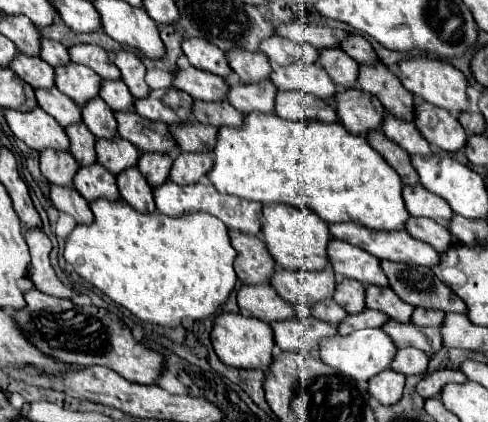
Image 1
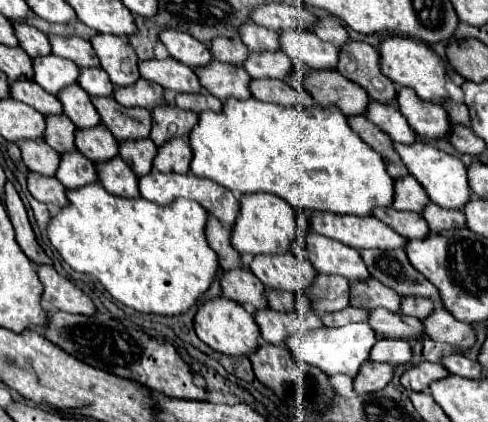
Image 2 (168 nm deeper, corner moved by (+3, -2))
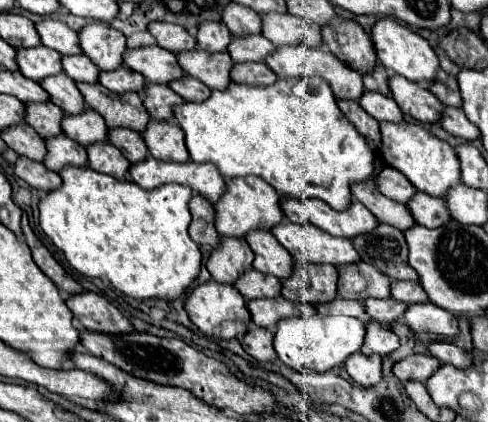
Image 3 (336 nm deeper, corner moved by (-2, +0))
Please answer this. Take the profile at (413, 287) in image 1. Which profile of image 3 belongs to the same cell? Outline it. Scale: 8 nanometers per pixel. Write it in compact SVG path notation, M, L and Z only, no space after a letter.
M379 225L371 235L353 239L355 251L363 261L377 267L393 281L419 281L419 275L407 261L407 243L403 231L391 225Z

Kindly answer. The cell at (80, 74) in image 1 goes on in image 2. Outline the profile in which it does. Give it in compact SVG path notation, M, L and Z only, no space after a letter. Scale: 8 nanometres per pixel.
M46 55L32 59L34 81L48 93L56 95L58 89L74 85L78 79L78 67L70 59Z

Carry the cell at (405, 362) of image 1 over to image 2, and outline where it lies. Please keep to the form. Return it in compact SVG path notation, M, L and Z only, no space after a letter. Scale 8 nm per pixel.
M378 339L378 345L374 345L370 353L370 361L390 363L390 365L406 365L412 357L412 349L408 341L390 341L390 339Z

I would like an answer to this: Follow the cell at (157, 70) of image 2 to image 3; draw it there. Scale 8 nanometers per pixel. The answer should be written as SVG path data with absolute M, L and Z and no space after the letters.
M141 47L125 51L125 65L141 73L149 83L171 83L185 77L185 71L179 67L177 57L171 51L161 47Z

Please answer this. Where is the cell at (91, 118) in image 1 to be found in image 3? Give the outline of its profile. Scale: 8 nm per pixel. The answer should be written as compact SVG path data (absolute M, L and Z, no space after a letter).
M65 73L43 79L41 87L49 93L51 103L59 105L67 115L79 115L87 109L85 99L83 99L81 91L77 89L77 83L73 79L69 79Z

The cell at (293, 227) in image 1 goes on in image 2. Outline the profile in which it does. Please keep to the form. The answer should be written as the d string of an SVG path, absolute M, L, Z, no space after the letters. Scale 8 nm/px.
M248 193L240 197L240 215L232 225L232 247L238 253L288 253L292 241L302 233L310 231L309 220L304 213L297 213L294 207L286 205L280 197L270 193Z

